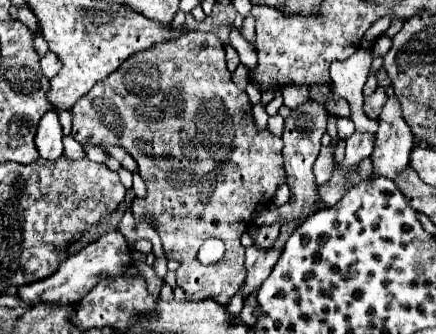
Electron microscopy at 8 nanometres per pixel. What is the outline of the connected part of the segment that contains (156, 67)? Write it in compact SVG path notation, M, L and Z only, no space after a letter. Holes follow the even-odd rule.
M184 31L180 37L174 37L174 39L164 41L164 43L158 43L158 45L154 45L154 47L142 51L142 53L134 53L114 73L110 73L110 77L98 81L98 85L94 85L90 89L90 93L86 93L86 97L82 97L82 101L78 101L70 109L70 113L72 113L72 137L78 143L82 143L82 145L98 145L98 147L120 145L138 163L140 177L144 179L144 183L148 187L148 197L146 199L134 199L132 213L134 213L136 219L146 221L148 225L152 223L152 219L158 221L156 231L158 231L158 235L162 239L162 247L164 247L166 259L176 259L180 263L180 267L176 271L176 277L178 277L178 285L186 291L186 299L188 301L200 301L204 297L210 297L210 299L214 299L214 301L218 301L222 305L228 305L230 297L240 289L240 285L244 283L244 277L246 277L246 269L244 269L244 247L240 245L240 235L252 223L252 219L256 215L256 209L260 209L262 205L270 203L272 197L274 197L274 193L278 191L278 187L286 183L286 173L284 173L284 165L282 165L282 139L270 135L268 129L264 129L260 133L256 131L256 125L254 125L254 119L252 119L252 105L248 101L248 95L244 91L240 91L232 83L232 77L230 77L230 71L228 71L226 59L224 59L224 45L216 37L216 33ZM208 237L222 239L224 245L226 245L226 253L224 253L224 257L218 263L214 263L210 267L204 267L198 261L196 255L198 255L198 249L200 249L202 241L206 241Z

